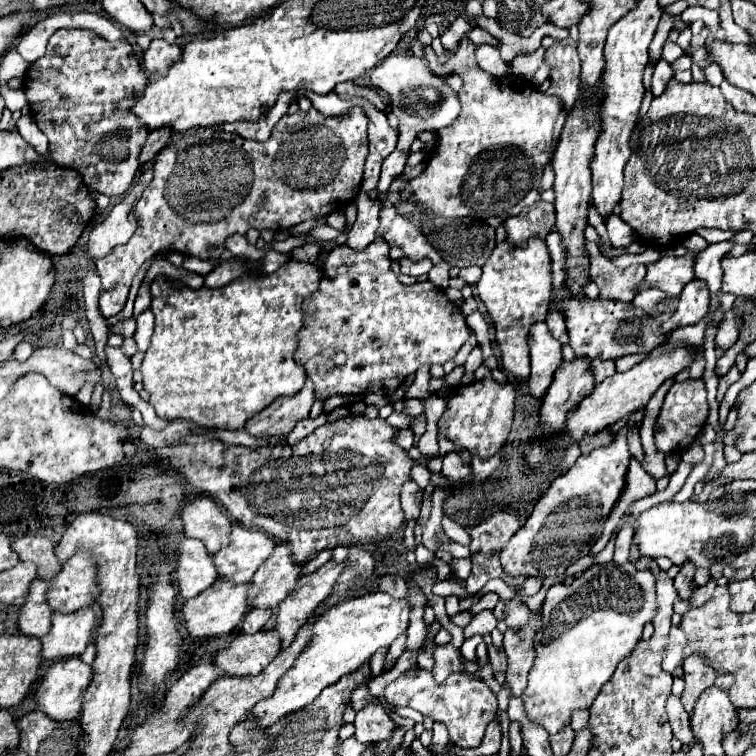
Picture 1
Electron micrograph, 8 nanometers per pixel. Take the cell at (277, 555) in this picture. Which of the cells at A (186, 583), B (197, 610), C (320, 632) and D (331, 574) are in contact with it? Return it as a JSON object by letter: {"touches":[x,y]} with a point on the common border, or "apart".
{"A":"apart","B":{"touches":[247,595]},"C":"apart","D":{"touches":[289,593]}}

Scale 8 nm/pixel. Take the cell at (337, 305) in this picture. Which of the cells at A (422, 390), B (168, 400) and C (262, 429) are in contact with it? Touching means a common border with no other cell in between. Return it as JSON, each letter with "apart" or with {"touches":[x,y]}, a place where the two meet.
{"A":{"touches":[423,364]},"B":{"touches":[303,326]},"C":{"touches":[313,387]}}

